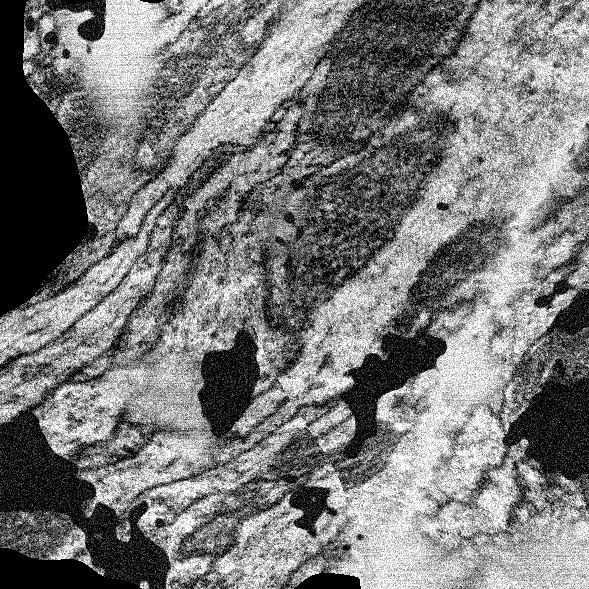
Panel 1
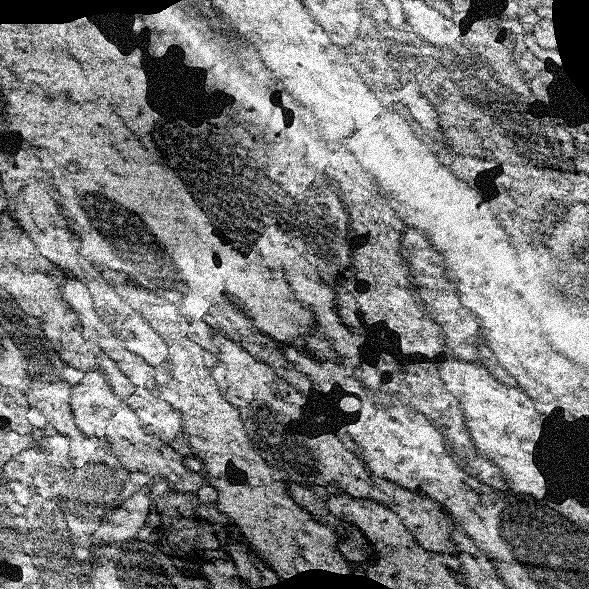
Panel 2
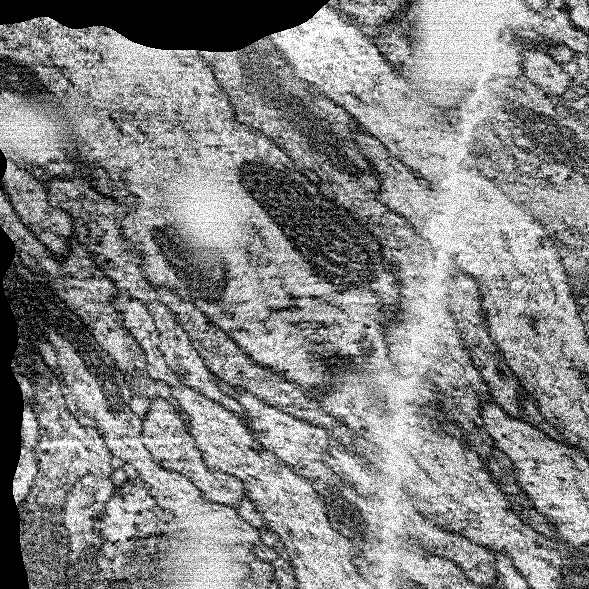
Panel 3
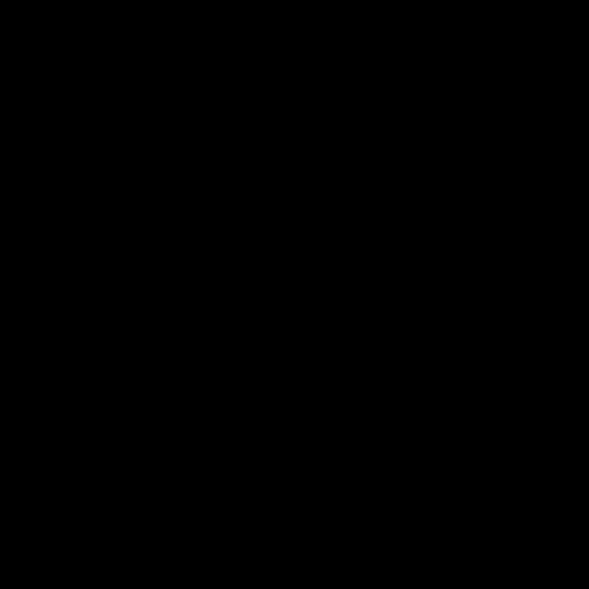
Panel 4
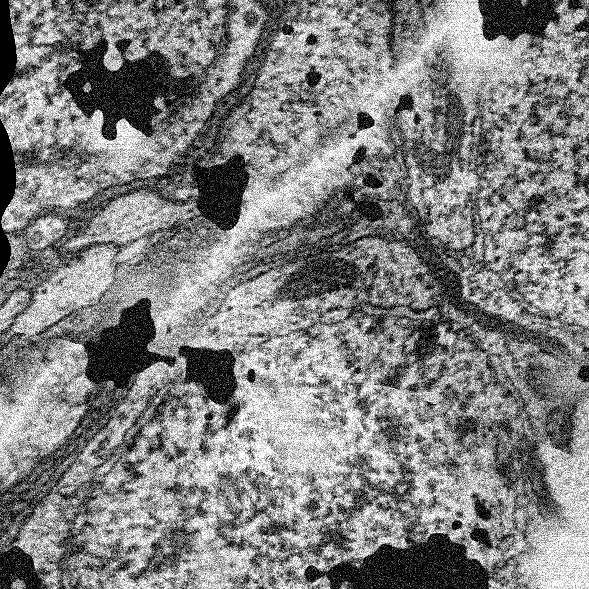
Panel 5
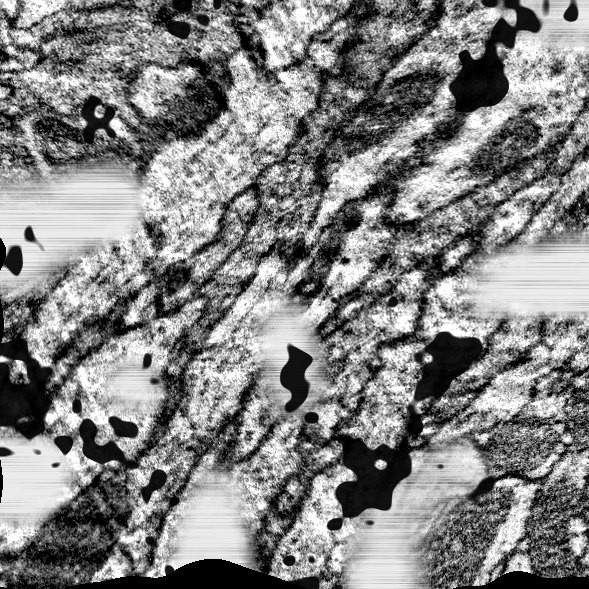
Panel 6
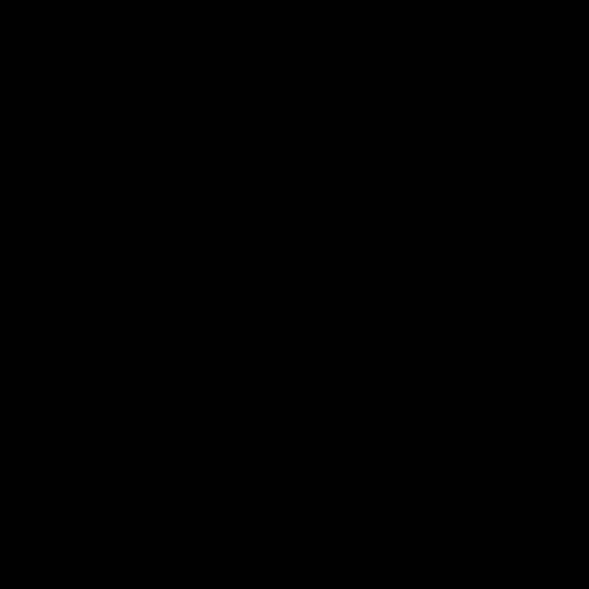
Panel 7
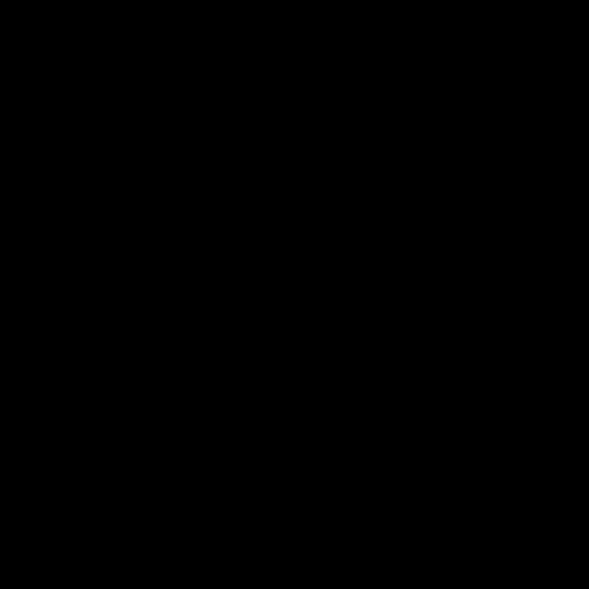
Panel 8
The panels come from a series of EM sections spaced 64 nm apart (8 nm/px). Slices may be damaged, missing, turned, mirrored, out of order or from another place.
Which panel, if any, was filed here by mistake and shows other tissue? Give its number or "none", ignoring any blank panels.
5

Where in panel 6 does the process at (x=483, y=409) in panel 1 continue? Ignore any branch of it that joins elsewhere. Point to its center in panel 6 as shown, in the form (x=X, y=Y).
(x=521, y=331)

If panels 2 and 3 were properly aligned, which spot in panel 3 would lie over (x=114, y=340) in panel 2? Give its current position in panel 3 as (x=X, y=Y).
(x=173, y=378)

